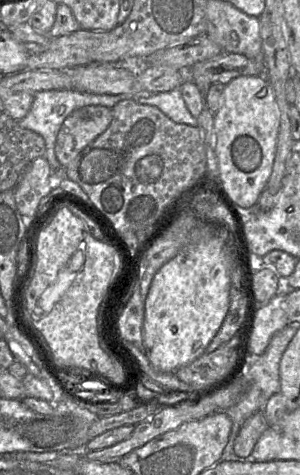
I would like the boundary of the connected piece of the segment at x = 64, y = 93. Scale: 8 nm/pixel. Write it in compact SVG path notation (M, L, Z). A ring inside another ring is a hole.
M75 89L67 90L49 90L37 92L33 96L33 103L27 115L17 121L19 126L24 129L31 130L39 134L45 141L46 152L44 158L48 161L53 171L63 172L55 155L55 142L57 134L64 120L76 109L88 105L101 105L112 108L123 99L132 99L132 96L125 95L109 95L109 94L94 94L89 92L81 92Z

